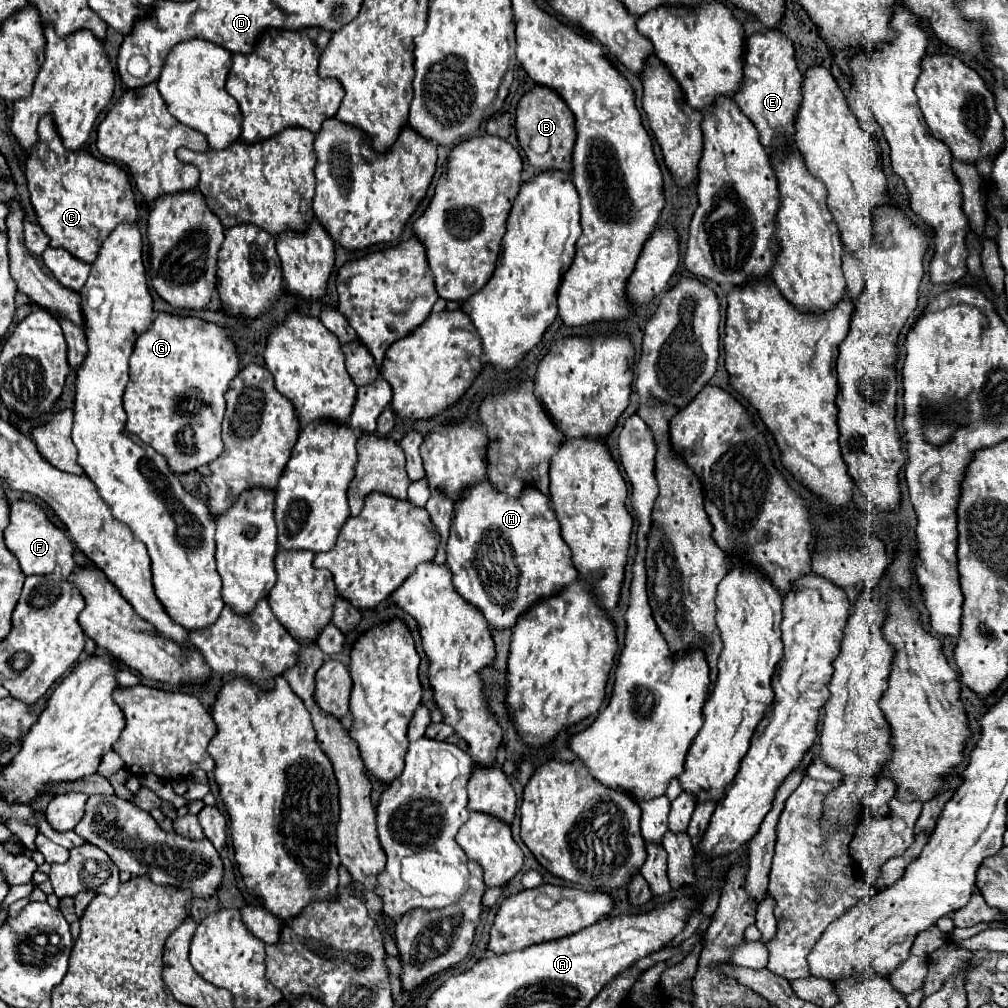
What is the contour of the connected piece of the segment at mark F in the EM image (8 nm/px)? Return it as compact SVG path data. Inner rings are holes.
M18 499L10 505L10 523L4 529L4 541L6 547L18 557L22 573L52 573L56 567L62 567L66 571L62 573L72 573L76 569L74 563L74 543L62 529L58 529L46 515L46 511L36 503L36 501L24 501Z

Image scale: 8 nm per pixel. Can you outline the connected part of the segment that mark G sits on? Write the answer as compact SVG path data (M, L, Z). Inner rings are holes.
M160 313L152 327L138 337L130 357L130 381L124 391L124 411L128 415L126 431L138 435L142 443L164 455L174 473L190 473L202 465L208 465L222 453L220 423L226 409L224 393L236 373L238 355L226 329L198 317Z

